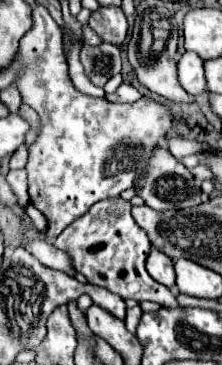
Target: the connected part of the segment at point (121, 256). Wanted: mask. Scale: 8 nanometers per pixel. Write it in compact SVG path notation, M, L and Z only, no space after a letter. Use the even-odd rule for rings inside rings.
M115 197L95 203L83 217L73 221L53 241L53 245L71 257L75 271L85 275L87 283L105 287L123 299L135 299L139 303L155 301L163 307L177 307L175 295L167 287L161 287L159 283L153 283L153 279L149 279L145 259L149 255L151 243L145 231L131 219L129 201Z

